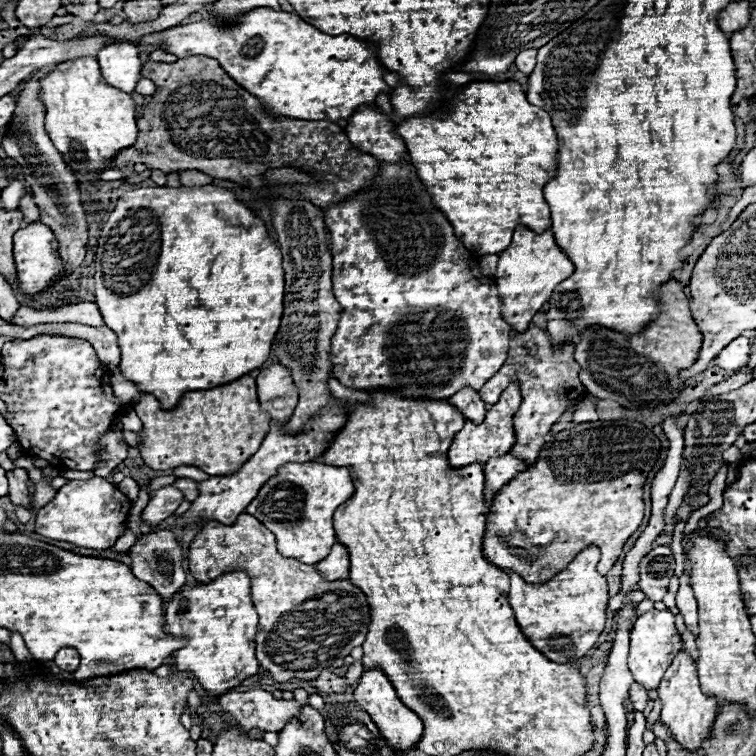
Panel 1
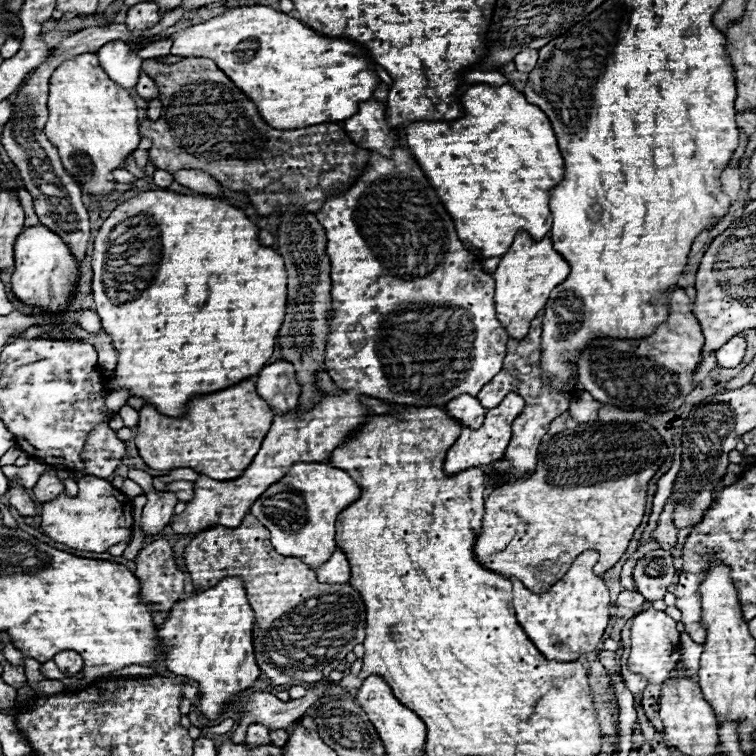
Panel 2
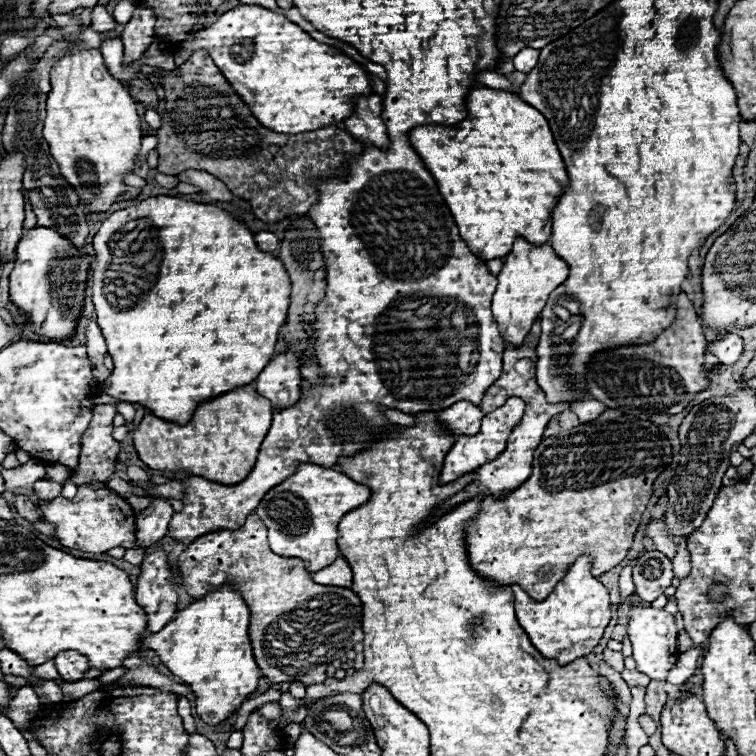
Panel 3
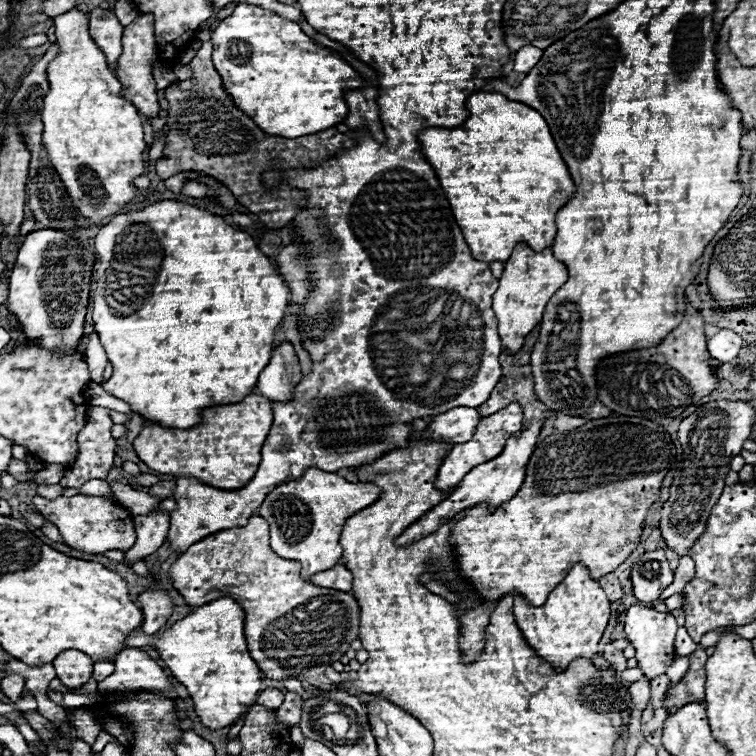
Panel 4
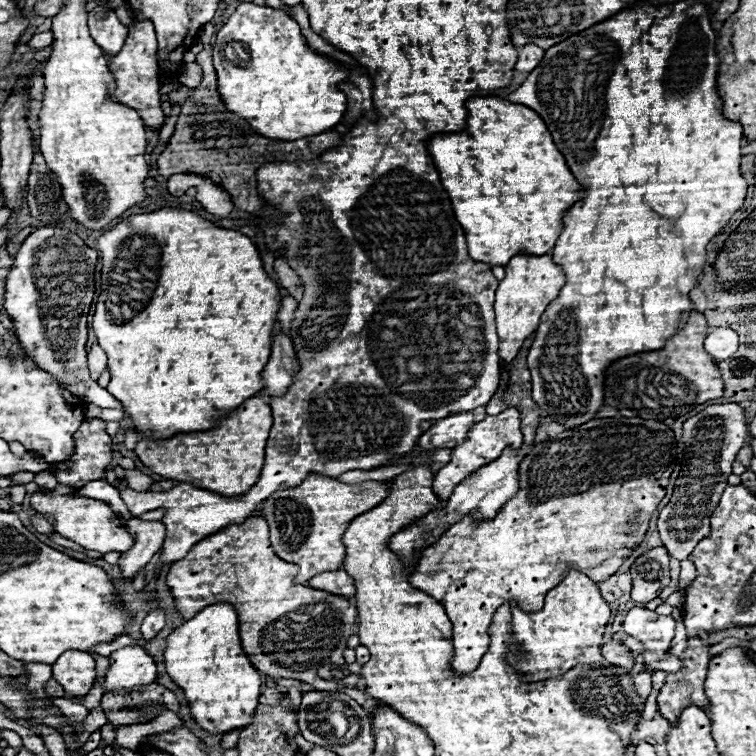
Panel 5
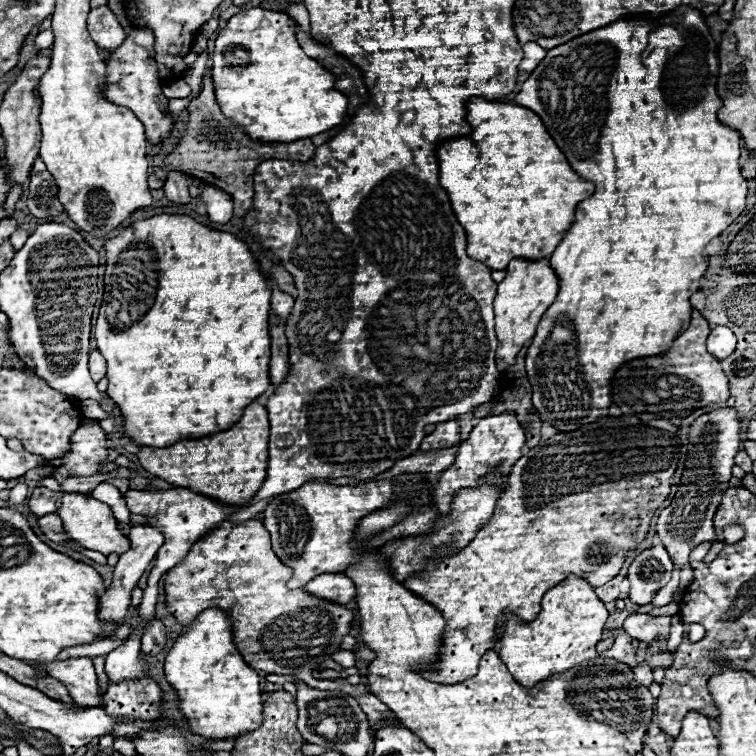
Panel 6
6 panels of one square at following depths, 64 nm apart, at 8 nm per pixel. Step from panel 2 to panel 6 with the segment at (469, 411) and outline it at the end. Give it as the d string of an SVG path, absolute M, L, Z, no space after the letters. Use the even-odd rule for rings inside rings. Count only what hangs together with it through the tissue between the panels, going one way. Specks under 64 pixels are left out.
M454 418L454 420L448 420L448 422L440 422L436 426L434 432L426 434L422 444L420 444L420 450L440 450L440 448L452 448L460 442L460 420Z

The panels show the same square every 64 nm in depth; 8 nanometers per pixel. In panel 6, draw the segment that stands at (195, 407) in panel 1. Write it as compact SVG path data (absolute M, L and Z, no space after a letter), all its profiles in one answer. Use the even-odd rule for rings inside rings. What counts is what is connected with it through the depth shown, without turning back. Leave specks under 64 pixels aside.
M252 402L244 408L240 422L232 424L224 432L216 432L204 438L178 440L168 448L140 446L136 454L140 464L154 476L170 482L178 488L190 488L198 494L210 496L218 502L240 506L252 500L266 478L268 468L268 410L260 402Z

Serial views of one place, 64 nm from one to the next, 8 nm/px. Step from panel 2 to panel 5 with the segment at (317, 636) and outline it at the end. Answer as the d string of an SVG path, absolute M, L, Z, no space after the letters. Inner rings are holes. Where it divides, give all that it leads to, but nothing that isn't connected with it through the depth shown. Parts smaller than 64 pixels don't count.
M252 516L244 524L232 524L194 544L182 560L170 566L166 584L176 598L176 610L182 614L182 618L190 618L210 604L230 602L238 612L244 652L248 654L252 664L266 676L294 678L310 684L314 690L340 690L336 682L320 678L318 670L328 664L344 664L342 652L346 650L346 642L350 636L354 636L356 628L356 606L344 596L308 588L304 584L294 584L296 572L296 564L288 564L272 552L268 522L260 516Z

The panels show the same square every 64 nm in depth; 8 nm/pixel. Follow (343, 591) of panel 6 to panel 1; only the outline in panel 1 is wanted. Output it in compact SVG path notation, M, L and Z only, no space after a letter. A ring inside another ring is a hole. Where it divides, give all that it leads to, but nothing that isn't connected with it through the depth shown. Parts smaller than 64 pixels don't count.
M336 542L330 550L330 554L320 560L316 564L316 568L320 570L320 574L326 578L326 580L340 580L340 578L348 578L348 566L350 564L350 558L348 558L348 550L344 548L344 544Z

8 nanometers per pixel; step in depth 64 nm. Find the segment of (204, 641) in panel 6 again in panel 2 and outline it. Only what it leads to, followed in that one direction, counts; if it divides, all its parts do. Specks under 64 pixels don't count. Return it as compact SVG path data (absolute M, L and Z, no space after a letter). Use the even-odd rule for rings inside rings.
M228 576L208 590L192 592L188 598L178 600L172 606L168 620L158 630L158 636L164 640L164 644L168 644L168 648L164 652L166 668L178 676L186 676L186 678L192 678L198 682L198 692L200 692L198 708L210 720L216 720L220 716L220 712L226 708L226 702L232 696L240 694L244 688L250 688L250 684L254 684L256 678L260 676L260 668L256 664L254 644L252 644L254 622L256 622L254 610L248 604L242 578Z

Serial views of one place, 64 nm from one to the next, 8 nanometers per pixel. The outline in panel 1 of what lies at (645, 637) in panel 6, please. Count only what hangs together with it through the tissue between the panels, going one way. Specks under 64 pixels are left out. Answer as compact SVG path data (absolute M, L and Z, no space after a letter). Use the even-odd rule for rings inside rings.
M650 610L638 616L630 636L630 656L628 656L628 666L634 674L634 680L642 684L646 690L656 690L680 644L682 640L674 626L674 614L670 610Z

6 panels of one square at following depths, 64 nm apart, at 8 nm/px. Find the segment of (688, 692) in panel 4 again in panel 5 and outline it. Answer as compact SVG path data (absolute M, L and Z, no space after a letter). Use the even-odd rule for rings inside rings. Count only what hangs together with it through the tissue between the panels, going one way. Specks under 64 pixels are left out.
M686 666L678 674L668 674L664 688L658 694L658 710L668 722L676 722L682 708L688 706L708 706L708 698L704 694L704 682L684 682Z

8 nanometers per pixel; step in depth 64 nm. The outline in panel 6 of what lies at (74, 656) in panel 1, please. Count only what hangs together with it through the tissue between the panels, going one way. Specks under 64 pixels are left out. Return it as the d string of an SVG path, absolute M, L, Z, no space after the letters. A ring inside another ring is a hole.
M80 656L80 658L66 658L66 660L54 660L54 662L28 661L28 665L40 664L48 670L48 674L56 680L60 680L74 704L78 706L102 706L102 696L98 696L98 678L94 672L92 658Z

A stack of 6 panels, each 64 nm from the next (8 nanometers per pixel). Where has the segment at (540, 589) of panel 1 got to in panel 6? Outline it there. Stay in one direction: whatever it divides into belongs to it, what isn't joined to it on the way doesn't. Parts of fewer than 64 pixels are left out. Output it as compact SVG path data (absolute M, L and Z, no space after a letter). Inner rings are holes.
M572 574L552 590L548 590L542 598L542 612L532 622L522 622L518 616L508 618L504 636L500 640L500 658L508 666L510 674L516 676L516 682L522 686L534 686L540 680L546 680L552 674L566 672L568 668L574 668L576 664L588 662L592 658L598 658L596 644L602 640L602 630L608 618L608 610L604 602L596 596L594 588L580 576Z

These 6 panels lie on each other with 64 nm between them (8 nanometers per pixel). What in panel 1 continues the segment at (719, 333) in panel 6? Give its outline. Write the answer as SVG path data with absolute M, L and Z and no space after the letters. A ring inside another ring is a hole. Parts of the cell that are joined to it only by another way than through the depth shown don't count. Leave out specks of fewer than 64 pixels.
M738 336L714 358L714 362L724 370L740 372L748 366L748 356L750 356L750 342L746 336Z

